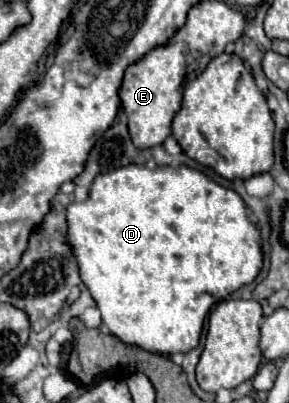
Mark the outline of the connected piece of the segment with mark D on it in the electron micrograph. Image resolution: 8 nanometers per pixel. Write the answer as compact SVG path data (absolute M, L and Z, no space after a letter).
M126 165L120 169L114 169L112 173L102 173L94 179L90 187L90 197L84 203L72 203L68 205L68 243L72 245L72 253L76 253L78 265L80 265L80 277L86 283L88 291L98 303L98 309L102 313L102 323L110 329L112 335L122 339L128 345L138 345L150 353L158 355L172 355L172 353L188 353L200 343L200 335L204 329L204 319L208 317L210 309L228 299L234 291L238 291L244 285L250 285L256 275L262 269L262 237L256 223L250 221L248 209L242 201L242 197L228 187L218 185L208 175L204 175L198 169L180 165L180 167L156 167L146 169L144 165Z

